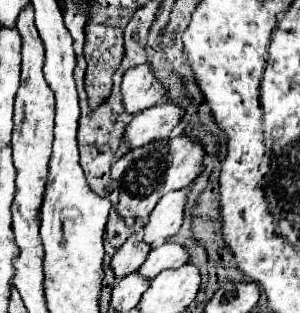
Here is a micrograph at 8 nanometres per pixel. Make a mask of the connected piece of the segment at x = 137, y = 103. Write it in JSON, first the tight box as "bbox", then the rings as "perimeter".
{"bbox":[121,64,165,114],"perimeter":[[[147,64],[125,70],[121,82],[123,108],[127,114],[139,114],[145,108],[151,108],[161,102],[165,90],[155,82],[151,68]]]}

